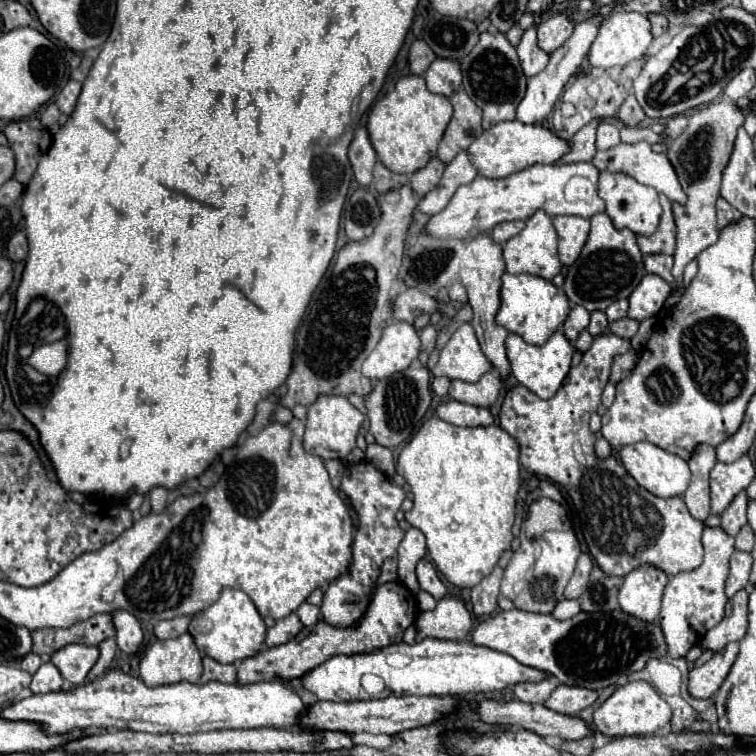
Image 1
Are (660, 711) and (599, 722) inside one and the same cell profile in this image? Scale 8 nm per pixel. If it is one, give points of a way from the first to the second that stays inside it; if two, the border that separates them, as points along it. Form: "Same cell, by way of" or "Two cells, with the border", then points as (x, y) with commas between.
Same cell, by way of (634, 726), (622, 727), (605, 730)

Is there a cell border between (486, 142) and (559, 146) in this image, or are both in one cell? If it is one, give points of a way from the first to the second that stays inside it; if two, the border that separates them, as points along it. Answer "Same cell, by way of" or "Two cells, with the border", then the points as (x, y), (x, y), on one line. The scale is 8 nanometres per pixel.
Same cell, by way of (497, 156)

